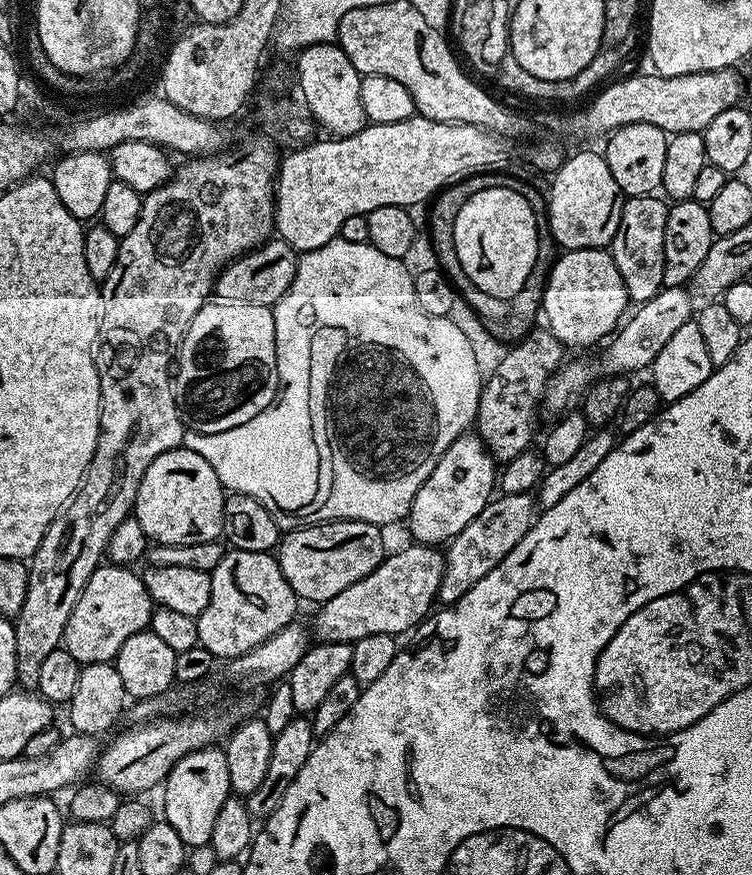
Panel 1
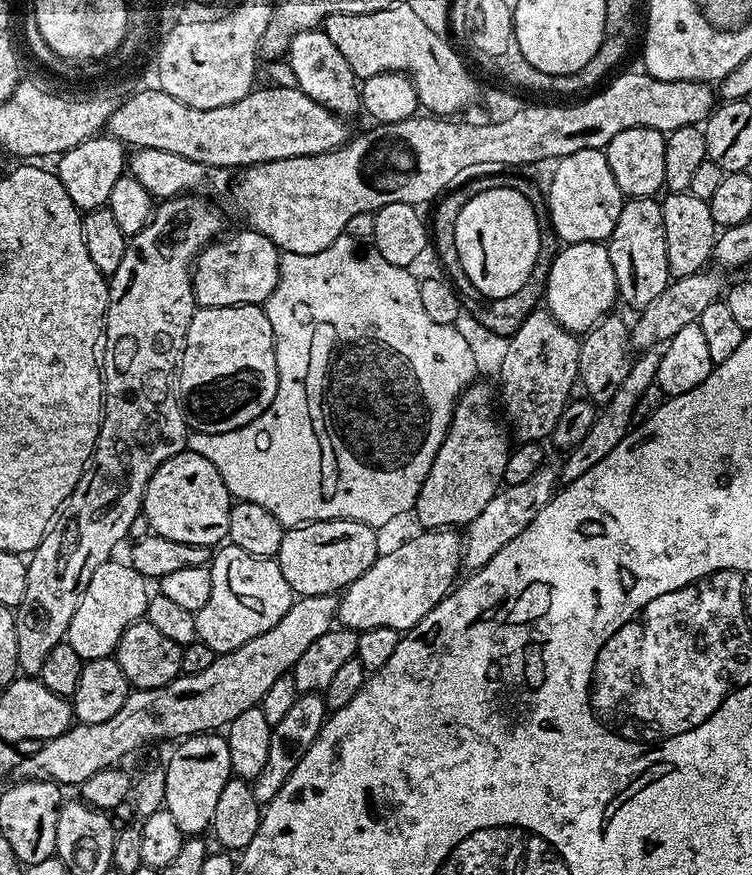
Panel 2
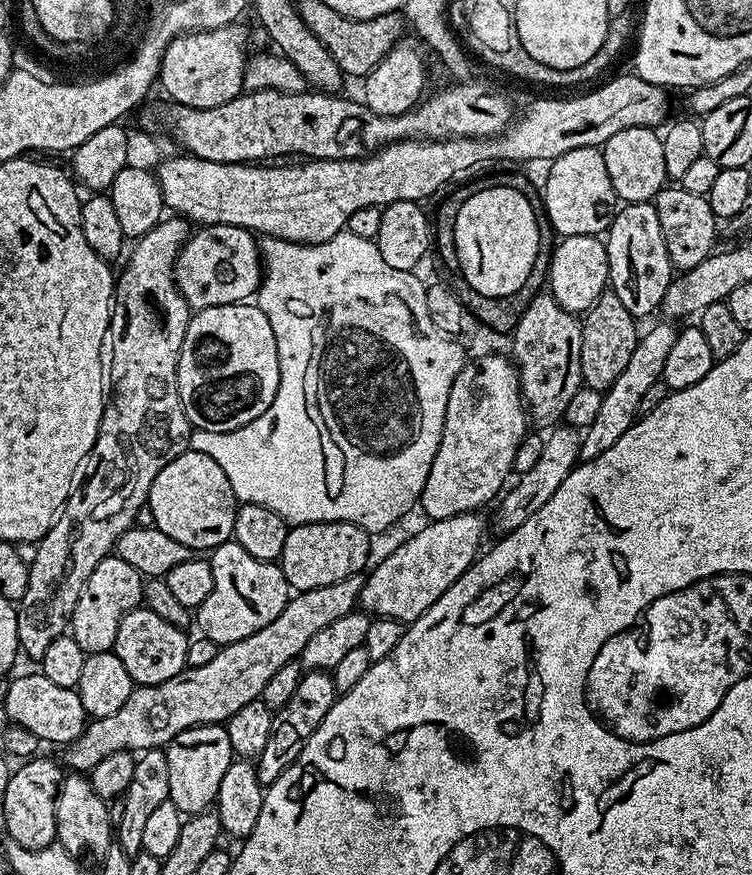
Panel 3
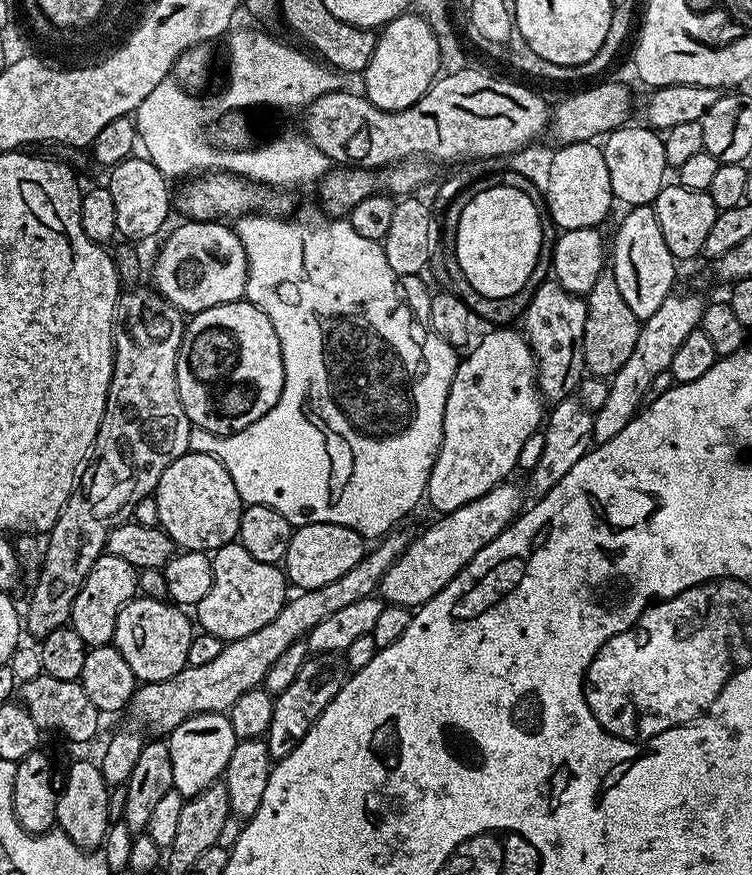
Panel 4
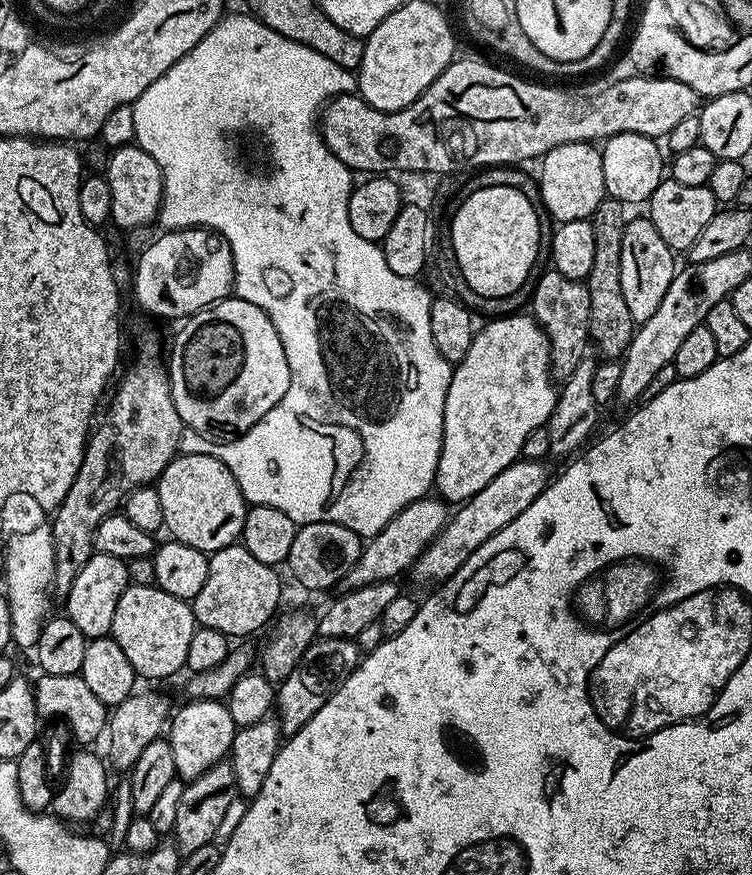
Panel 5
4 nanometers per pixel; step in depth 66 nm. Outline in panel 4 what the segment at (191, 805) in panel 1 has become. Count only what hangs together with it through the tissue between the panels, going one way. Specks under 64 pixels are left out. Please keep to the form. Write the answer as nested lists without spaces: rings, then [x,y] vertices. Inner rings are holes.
[[[203,712],[179,724],[166,737],[173,766],[174,791],[187,798],[196,796],[211,784],[217,783],[230,762],[230,754],[234,754],[236,742],[234,726],[230,726],[228,717],[223,712]]]

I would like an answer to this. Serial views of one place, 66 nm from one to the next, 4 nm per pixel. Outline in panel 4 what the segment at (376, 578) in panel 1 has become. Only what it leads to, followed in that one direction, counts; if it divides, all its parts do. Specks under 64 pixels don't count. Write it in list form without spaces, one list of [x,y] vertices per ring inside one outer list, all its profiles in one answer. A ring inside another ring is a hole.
[[[513,482],[494,486],[482,498],[458,506],[458,510],[443,513],[421,534],[411,539],[408,549],[394,561],[380,582],[379,595],[389,604],[403,608],[417,609],[422,607],[434,594],[441,592],[449,582],[463,570],[470,558],[482,550],[493,538],[507,528],[525,507],[525,493]]]

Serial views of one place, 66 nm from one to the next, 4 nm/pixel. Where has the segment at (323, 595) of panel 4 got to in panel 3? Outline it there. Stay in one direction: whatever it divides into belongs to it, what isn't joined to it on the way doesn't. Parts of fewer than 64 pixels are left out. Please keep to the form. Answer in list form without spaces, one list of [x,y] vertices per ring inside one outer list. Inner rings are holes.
[[[357,574],[342,582],[330,582],[330,586],[318,586],[314,590],[296,592],[282,610],[282,614],[278,614],[278,618],[270,622],[270,626],[262,626],[262,630],[250,634],[250,638],[242,638],[233,644],[223,645],[214,654],[214,658],[206,662],[206,666],[185,667],[184,671],[174,674],[174,678],[166,682],[133,687],[130,698],[126,698],[126,702],[117,712],[106,718],[95,718],[85,724],[84,733],[72,744],[67,745],[65,752],[68,753],[65,754],[63,763],[65,765],[68,763],[73,773],[88,774],[109,754],[115,752],[141,754],[149,749],[163,749],[175,736],[182,734],[182,730],[190,730],[199,724],[224,724],[231,716],[238,714],[238,710],[242,710],[246,702],[259,700],[262,690],[266,690],[266,682],[270,682],[270,678],[274,678],[274,674],[278,674],[282,666],[291,664],[299,658],[302,650],[306,650],[306,642],[310,642],[310,638],[314,638],[318,630],[322,630],[322,626],[330,626],[330,622],[353,612],[357,607],[363,585],[364,576]]]

